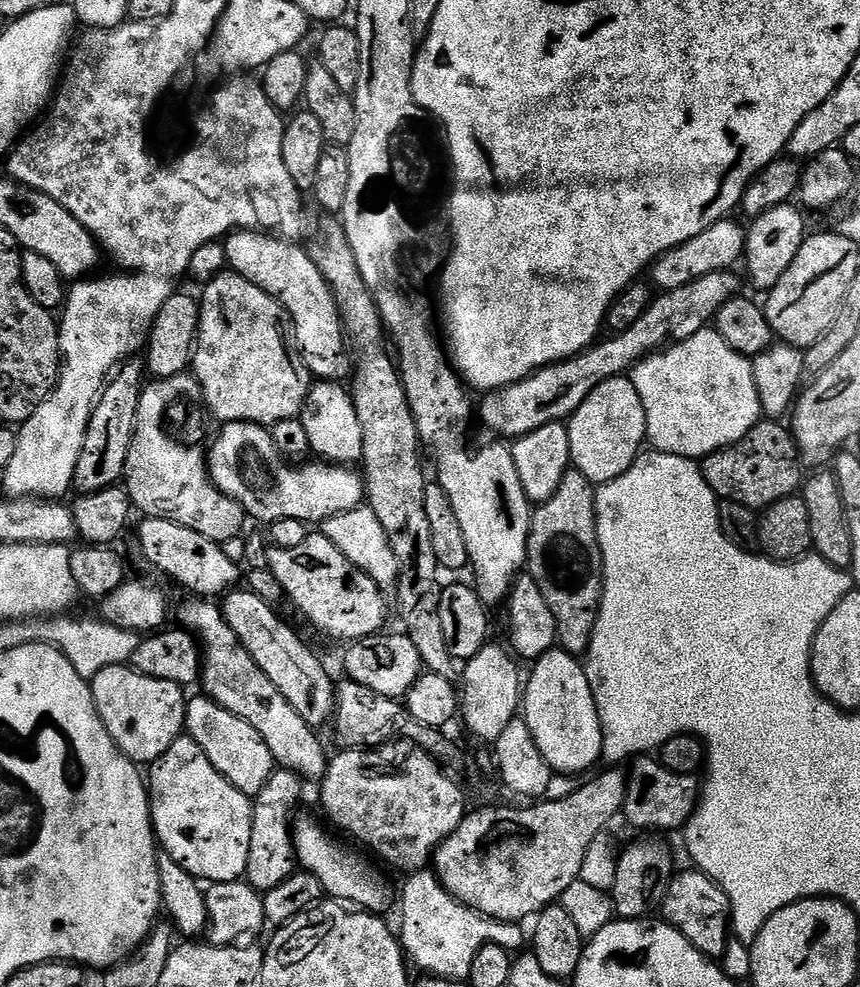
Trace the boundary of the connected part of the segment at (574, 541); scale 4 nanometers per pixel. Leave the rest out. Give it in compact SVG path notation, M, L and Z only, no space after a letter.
M577 470L567 472L562 486L533 511L526 572L534 578L538 590L542 590L542 598L546 598L546 606L550 606L550 614L554 614L559 647L572 656L583 657L590 646L600 599L604 597L604 559L596 533L596 488Z

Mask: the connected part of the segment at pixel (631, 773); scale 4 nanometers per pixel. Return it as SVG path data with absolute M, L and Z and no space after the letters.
M655 755L638 756L631 761L632 768L627 769L628 789L623 819L628 819L636 828L645 828L648 834L664 834L660 832L683 829L700 803L701 781L696 776L674 774L674 770L666 770L666 766Z

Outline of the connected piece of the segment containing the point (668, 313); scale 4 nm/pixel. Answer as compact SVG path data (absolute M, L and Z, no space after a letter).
M732 270L706 274L706 278L678 286L678 290L660 292L646 314L642 314L642 318L638 318L638 322L634 322L634 326L625 332L609 335L609 340L601 339L569 360L547 364L525 380L483 393L479 397L481 400L478 400L478 420L480 416L481 422L490 431L500 435L497 437L512 442L534 430L542 430L542 426L547 424L567 421L586 402L587 396L608 379L631 373L632 367L645 356L667 345L682 342L709 327L715 321L718 310L722 310L722 306L726 306L726 302L735 296L741 295L742 288L736 274Z

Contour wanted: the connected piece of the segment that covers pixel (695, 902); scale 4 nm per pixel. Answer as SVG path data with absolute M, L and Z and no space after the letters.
M677 871L672 881L668 883L662 920L674 930L678 930L678 934L682 934L682 938L686 938L686 942L690 942L694 950L698 950L709 960L716 962L721 959L719 956L728 948L728 936L730 940L732 926L732 907L719 884L702 871L691 871Z

